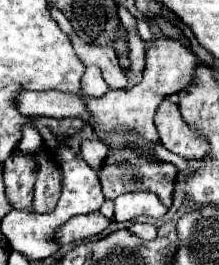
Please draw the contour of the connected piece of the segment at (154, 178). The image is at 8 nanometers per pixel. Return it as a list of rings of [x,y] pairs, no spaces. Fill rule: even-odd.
[[[117,149],[117,151],[109,151],[109,157],[105,159],[101,171],[99,171],[99,181],[103,185],[103,195],[105,199],[115,199],[123,193],[131,193],[131,191],[155,191],[161,201],[171,207],[173,203],[173,185],[175,179],[179,175],[179,169],[171,163],[159,161],[159,163],[151,163],[143,157],[139,157],[133,149]]]

